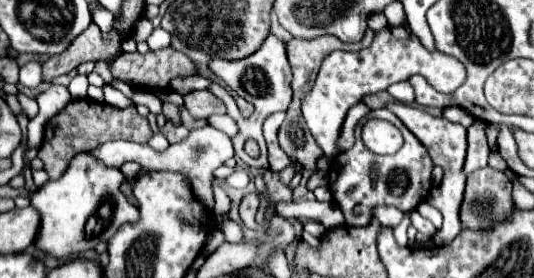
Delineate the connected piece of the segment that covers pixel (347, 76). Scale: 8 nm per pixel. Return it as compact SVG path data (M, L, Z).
M388 23L384 29L380 29L380 33L374 33L372 45L358 53L332 51L330 55L326 55L310 95L302 103L302 115L306 119L306 125L312 131L316 143L322 147L324 155L332 159L338 153L336 139L344 115L350 107L360 103L370 93L378 93L392 83L406 81L410 75L422 75L436 91L452 93L466 81L466 67L452 55L446 55L438 49L428 51L420 43L420 39L412 33L408 23L402 25Z

